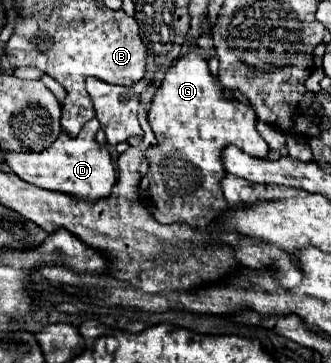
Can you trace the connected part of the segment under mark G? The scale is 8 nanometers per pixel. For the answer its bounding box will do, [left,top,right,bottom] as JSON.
[140,53,268,229]

